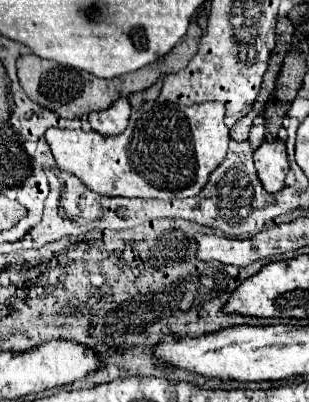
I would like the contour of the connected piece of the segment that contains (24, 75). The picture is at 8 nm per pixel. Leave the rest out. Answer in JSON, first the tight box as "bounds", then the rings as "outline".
{"bounds":[17,20,201,120],"outline":[[[193,20],[187,34],[183,36],[183,40],[161,60],[157,60],[157,64],[151,64],[147,68],[141,68],[139,72],[133,74],[125,74],[119,78],[111,78],[111,80],[103,80],[97,76],[91,76],[89,72],[81,72],[81,70],[73,70],[61,64],[55,64],[51,60],[43,60],[35,54],[27,54],[21,56],[17,60],[17,74],[19,74],[19,84],[25,90],[25,94],[41,104],[43,108],[49,108],[51,112],[55,112],[61,118],[73,120],[73,118],[81,118],[87,116],[91,112],[99,112],[99,110],[107,110],[115,100],[119,98],[127,98],[133,92],[141,92],[147,90],[149,86],[153,86],[159,78],[163,78],[165,74],[175,74],[179,70],[183,70],[189,60],[197,54],[199,48],[199,40],[201,40],[201,28],[199,24]]]}

